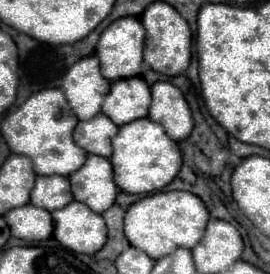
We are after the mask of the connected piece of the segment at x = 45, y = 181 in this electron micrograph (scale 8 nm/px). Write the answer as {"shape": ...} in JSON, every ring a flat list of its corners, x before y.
{"shape":[[52,175,52,177,36,177,36,185,30,195,30,203,36,207,44,207,46,211,54,211,66,207,72,201,72,191,68,177]]}

